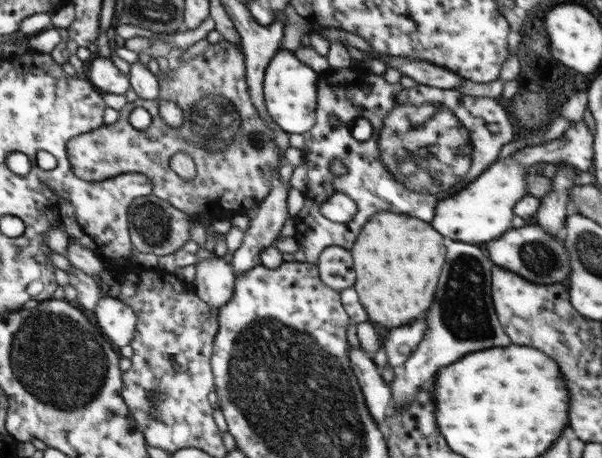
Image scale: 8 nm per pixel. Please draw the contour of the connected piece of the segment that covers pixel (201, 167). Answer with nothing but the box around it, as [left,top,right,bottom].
[68,39,281,220]

